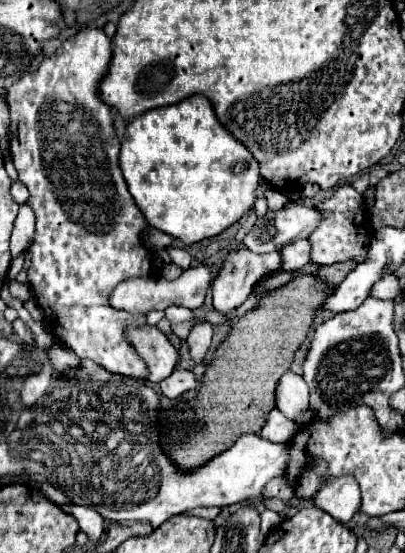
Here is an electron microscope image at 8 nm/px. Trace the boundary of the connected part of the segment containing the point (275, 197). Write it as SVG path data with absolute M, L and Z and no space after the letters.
M268 189L268 191L266 191L266 199L268 199L268 209L270 209L270 211L282 209L284 203L288 201L286 195L282 195L282 193L276 191L276 189Z

